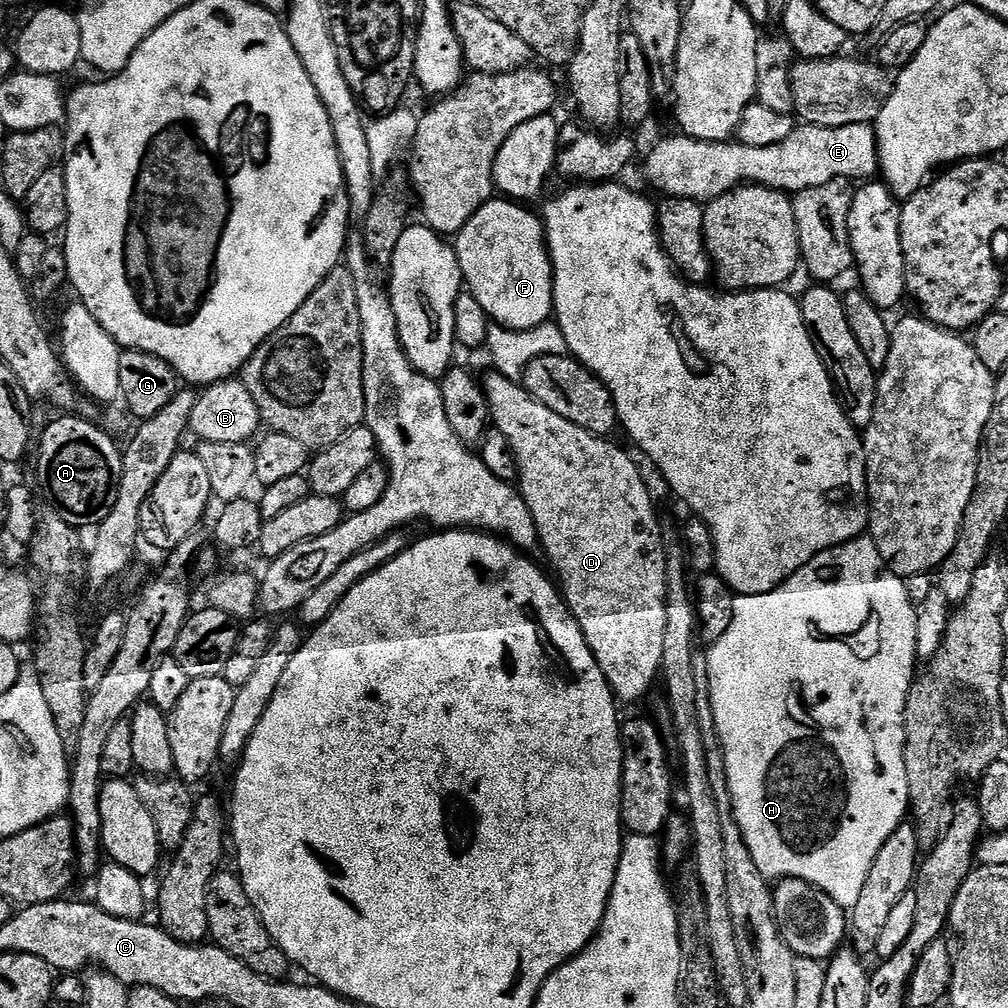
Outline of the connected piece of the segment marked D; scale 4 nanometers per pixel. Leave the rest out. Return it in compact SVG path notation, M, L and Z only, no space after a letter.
M495 370L489 371L489 376L482 380L482 389L485 399L488 400L488 414L491 423L510 442L512 453L516 459L518 469L518 487L521 496L524 497L526 506L530 506L530 514L536 523L536 534L539 547L544 548L550 563L556 567L554 571L558 587L563 595L564 603L568 605L568 611L578 622L606 682L612 688L612 695L616 697L621 705L636 704L652 688L652 683L657 683L660 675L660 663L662 662L662 641L666 635L666 606L665 598L668 594L668 579L666 573L666 552L660 549L660 524L656 521L656 512L652 509L652 496L648 493L648 488L644 485L644 480L640 477L640 468L623 452L620 448L615 448L608 438L591 436L582 426L574 426L562 414L554 414L542 402L534 399L523 383L508 380L502 373Z

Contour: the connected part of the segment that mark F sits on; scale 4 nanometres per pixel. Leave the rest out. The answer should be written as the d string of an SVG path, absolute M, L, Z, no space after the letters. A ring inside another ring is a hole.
M493 198L488 200L474 214L474 218L470 218L470 222L466 222L466 226L462 226L462 230L457 232L454 237L456 257L464 275L464 284L466 285L467 291L471 292L474 298L478 298L482 310L486 310L489 321L495 322L499 327L513 328L514 330L530 330L539 324L549 323L554 316L552 310L552 257L548 255L548 241L544 234L544 225L541 217L537 213L535 216L534 213L527 212L524 208L527 207L523 203L513 202L507 198Z

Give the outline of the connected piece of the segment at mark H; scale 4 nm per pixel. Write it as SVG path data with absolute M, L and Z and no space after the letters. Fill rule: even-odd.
M868 534L855 536L850 542L836 544L818 554L787 582L766 594L737 595L733 599L730 627L706 652L708 689L718 748L724 751L724 772L728 775L726 792L732 798L732 812L750 854L754 854L754 862L758 862L758 870L762 870L769 881L805 880L830 894L840 908L850 910L858 902L858 894L862 894L866 874L870 874L870 866L874 866L878 850L882 850L886 838L894 834L897 826L905 823L910 805L904 757L904 712L908 708L908 695L918 670L916 610L917 605L913 604L910 594L906 594L904 580L889 570L882 554L878 554L878 546Z

